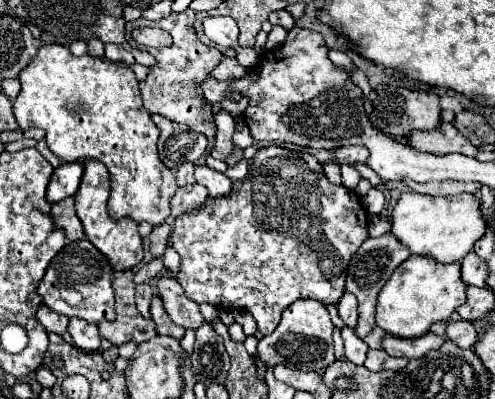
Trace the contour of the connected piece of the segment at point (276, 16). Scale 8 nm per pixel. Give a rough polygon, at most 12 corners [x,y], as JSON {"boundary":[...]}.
{"boundary":[[287,10],[269,14],[273,26],[291,30],[295,20]]}

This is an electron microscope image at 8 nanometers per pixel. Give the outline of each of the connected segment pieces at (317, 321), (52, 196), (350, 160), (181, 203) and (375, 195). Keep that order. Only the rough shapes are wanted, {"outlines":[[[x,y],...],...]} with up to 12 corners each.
{"outlines":[[[317,300],[283,310],[259,342],[267,366],[323,374],[335,326]],[[81,162],[61,164],[51,174],[47,200],[75,196]],[[349,146],[335,150],[339,164],[365,164],[367,148]],[[201,184],[181,186],[171,198],[171,216],[195,210],[209,192]],[[371,188],[361,198],[369,214],[383,210],[385,198],[381,190]]]}

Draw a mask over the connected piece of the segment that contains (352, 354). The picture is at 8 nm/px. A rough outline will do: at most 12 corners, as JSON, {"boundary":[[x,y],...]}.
{"boundary":[[351,328],[341,330],[345,356],[363,364],[369,346]]}

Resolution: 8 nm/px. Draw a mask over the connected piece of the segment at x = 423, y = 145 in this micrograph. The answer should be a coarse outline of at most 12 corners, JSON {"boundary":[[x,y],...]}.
{"boundary":[[453,124],[413,130],[407,144],[419,152],[463,156],[477,148]]}

